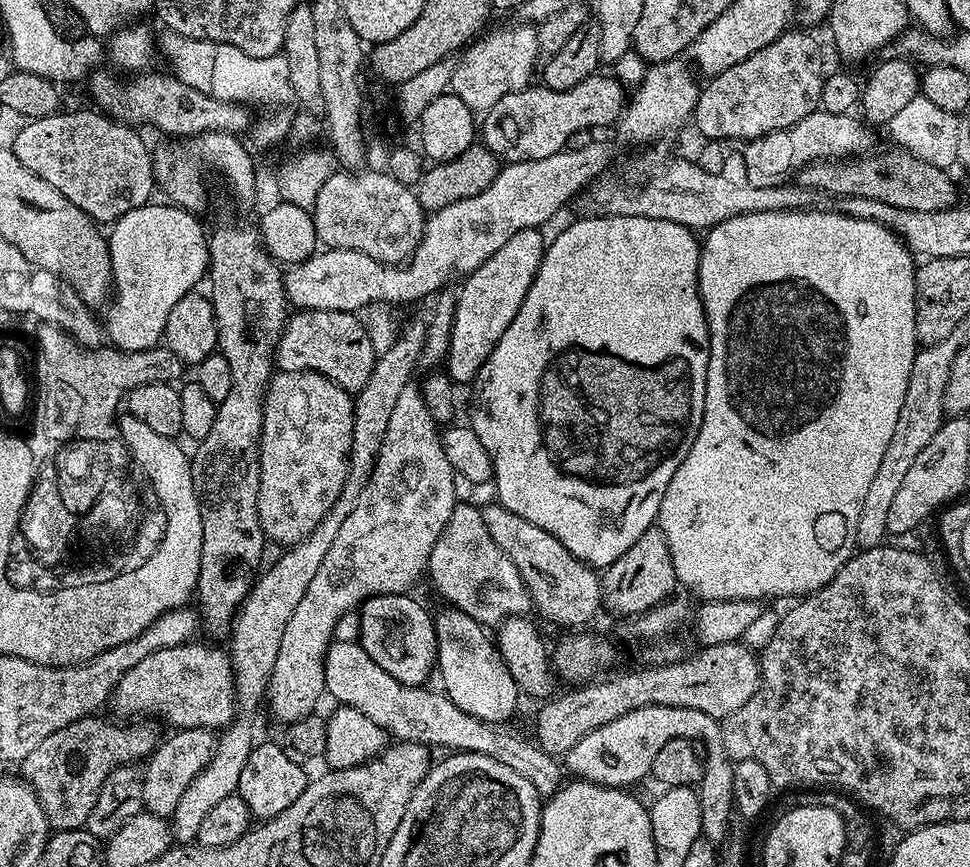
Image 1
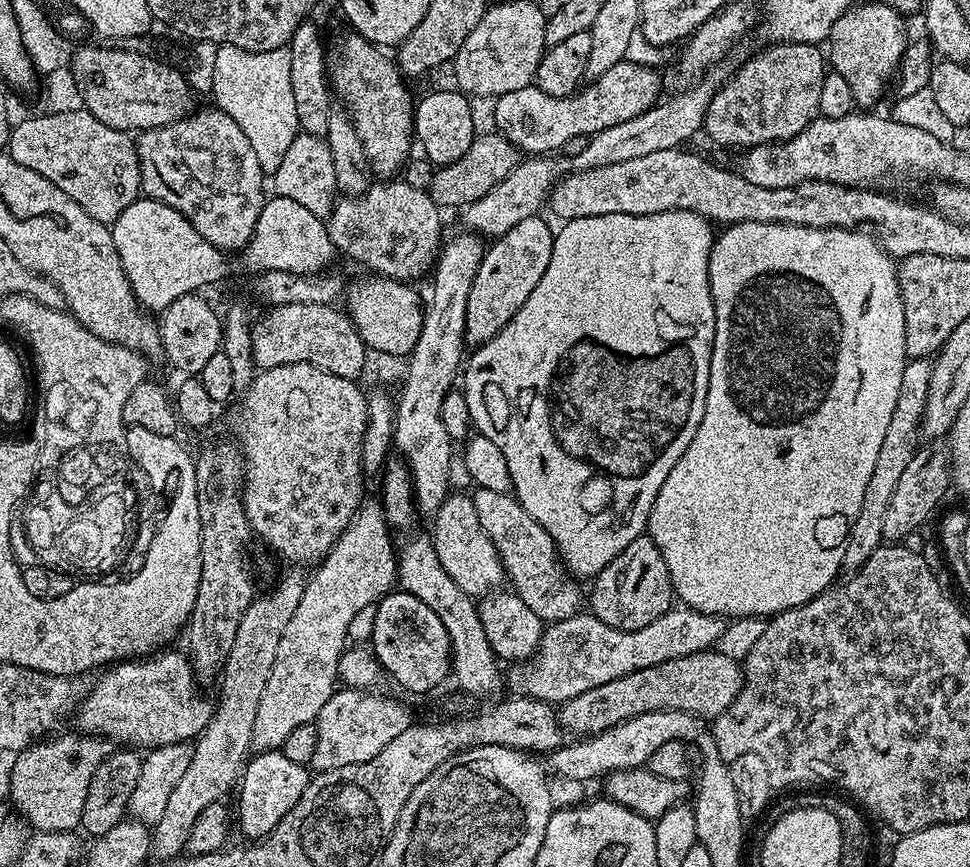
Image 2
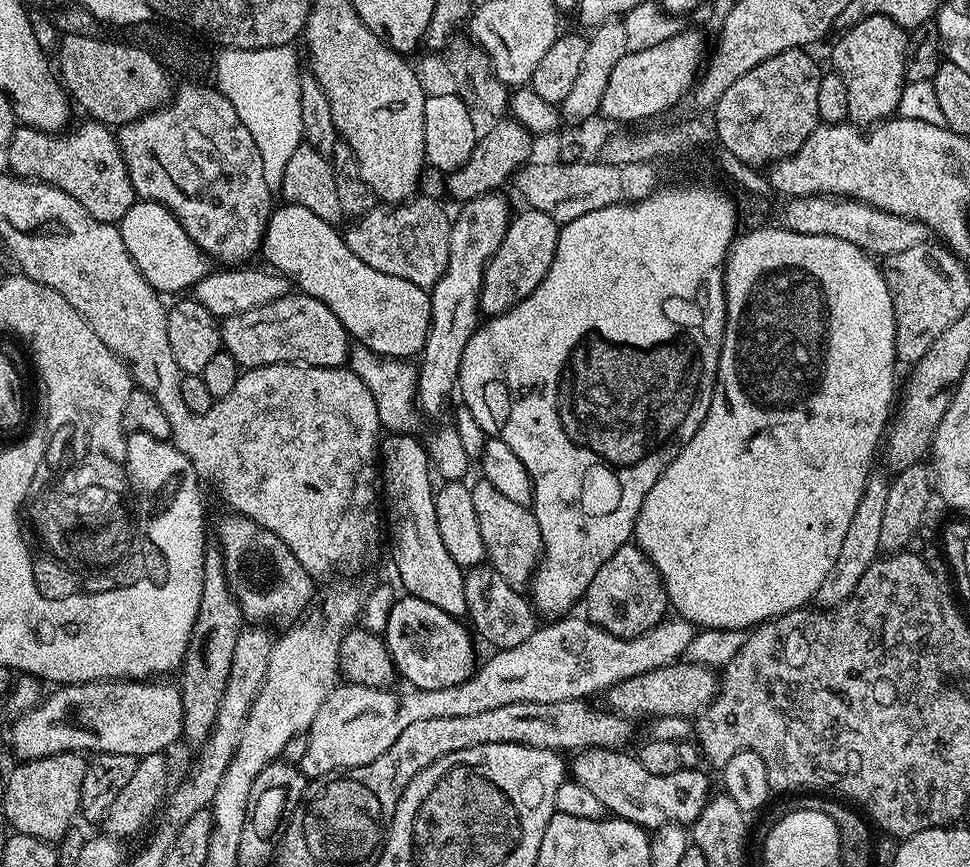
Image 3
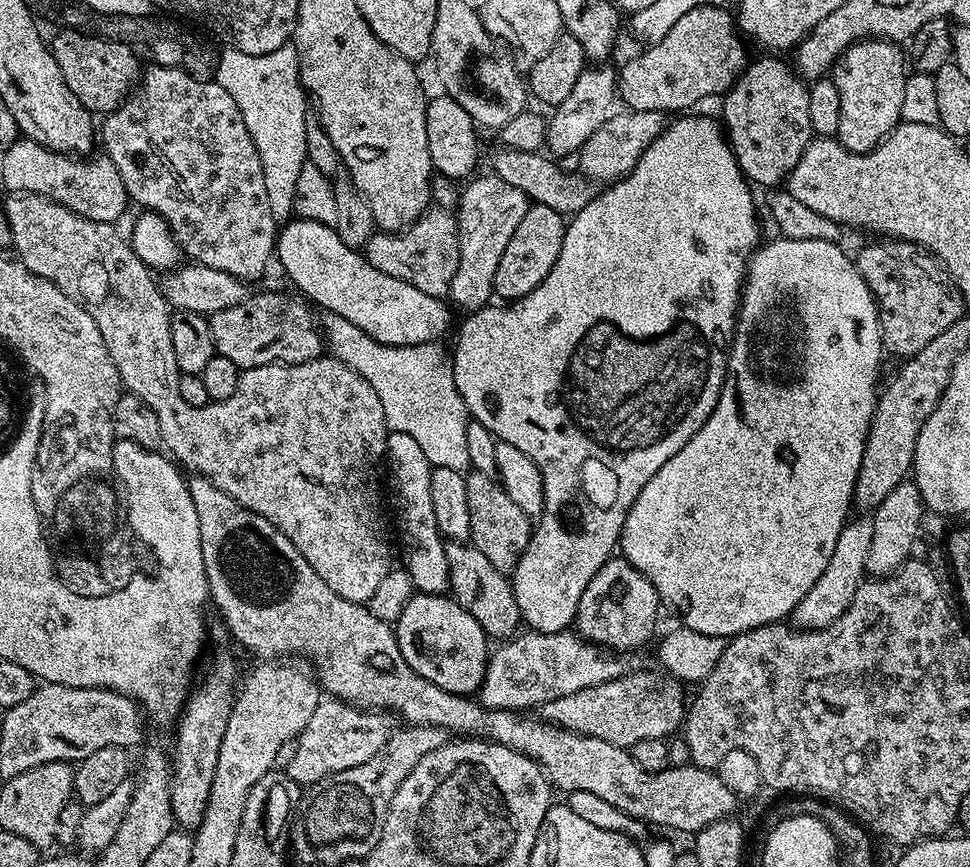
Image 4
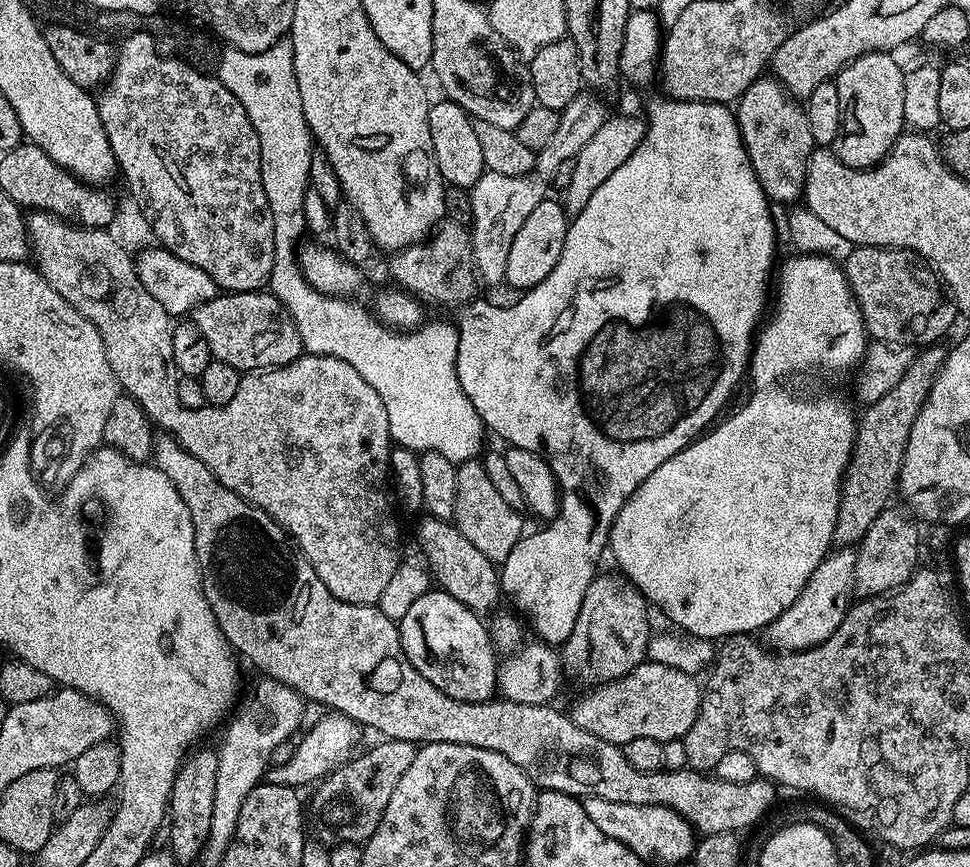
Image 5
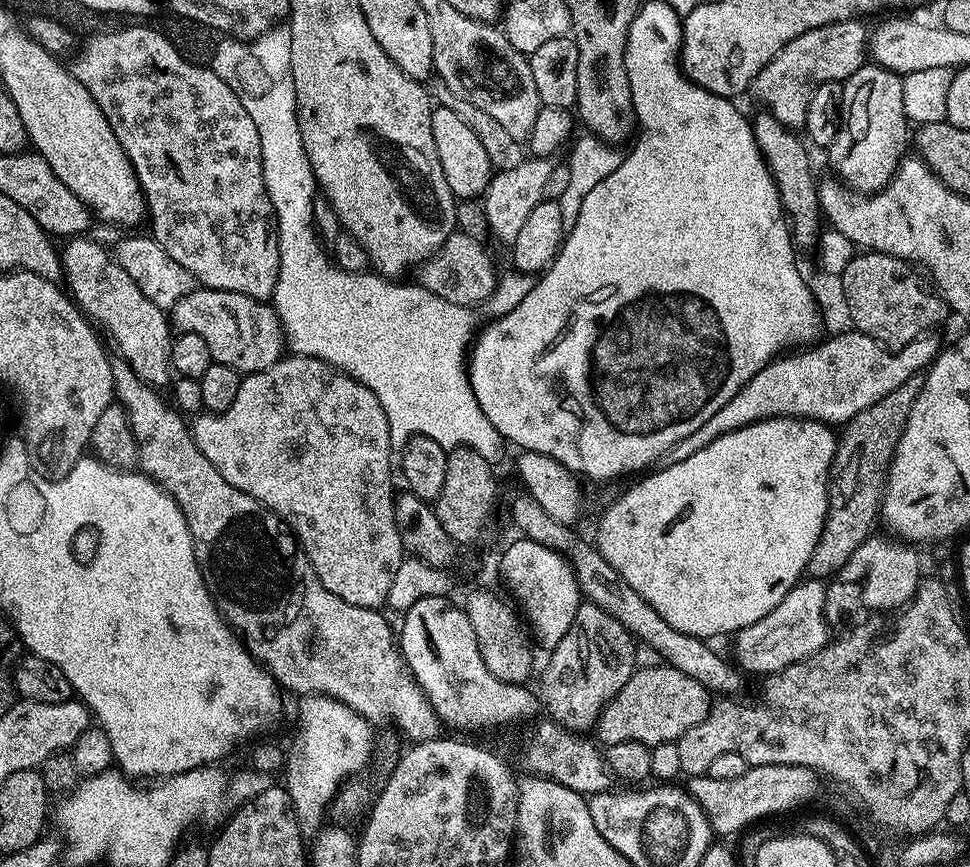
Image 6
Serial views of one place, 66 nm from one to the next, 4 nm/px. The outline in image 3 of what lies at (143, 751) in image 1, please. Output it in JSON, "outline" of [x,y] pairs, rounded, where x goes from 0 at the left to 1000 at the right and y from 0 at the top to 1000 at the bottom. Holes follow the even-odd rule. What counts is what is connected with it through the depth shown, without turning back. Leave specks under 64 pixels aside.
{"outline":[[[65,867],[15,882],[4,909],[4,941],[13,961],[62,971],[82,941],[85,897],[89,897],[91,877],[80,867]]]}

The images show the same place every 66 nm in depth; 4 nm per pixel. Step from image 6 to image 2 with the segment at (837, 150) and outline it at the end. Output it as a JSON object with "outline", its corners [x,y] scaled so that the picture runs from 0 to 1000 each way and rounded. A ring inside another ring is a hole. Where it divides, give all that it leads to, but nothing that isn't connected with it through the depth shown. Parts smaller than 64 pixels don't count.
{"outline":[[[909,2],[876,8],[856,35],[852,47],[852,69],[857,82],[868,85],[885,122],[899,122],[907,115],[911,100],[925,87],[928,68],[938,48],[932,38],[933,20]]]}

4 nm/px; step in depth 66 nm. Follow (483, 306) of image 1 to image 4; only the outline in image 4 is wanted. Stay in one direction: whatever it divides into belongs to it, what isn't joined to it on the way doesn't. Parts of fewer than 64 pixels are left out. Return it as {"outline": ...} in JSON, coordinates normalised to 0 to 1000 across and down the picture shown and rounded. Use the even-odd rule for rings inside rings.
{"outline":[[[545,234],[542,248],[538,256],[534,256],[534,265],[526,275],[522,283],[522,290],[518,293],[518,302],[513,302],[513,311],[509,316],[508,338],[516,341],[516,347],[527,348],[537,346],[546,334],[551,334],[567,316],[571,302],[575,302],[575,293],[579,288],[582,250],[575,242],[567,242],[567,238]]]}

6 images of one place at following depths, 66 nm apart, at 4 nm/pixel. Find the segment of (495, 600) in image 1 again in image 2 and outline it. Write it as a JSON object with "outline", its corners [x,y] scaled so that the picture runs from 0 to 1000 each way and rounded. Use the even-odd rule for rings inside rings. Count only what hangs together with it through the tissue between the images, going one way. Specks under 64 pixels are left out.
{"outline":[[[474,565],[467,566],[447,592],[446,600],[449,601],[445,604],[443,617],[452,646],[456,648],[456,657],[460,657],[460,662],[464,662],[468,671],[472,671],[481,687],[502,687],[521,672],[520,654],[505,621],[501,621],[501,611],[497,611],[497,602],[493,602],[493,592],[489,589],[486,571]]]}

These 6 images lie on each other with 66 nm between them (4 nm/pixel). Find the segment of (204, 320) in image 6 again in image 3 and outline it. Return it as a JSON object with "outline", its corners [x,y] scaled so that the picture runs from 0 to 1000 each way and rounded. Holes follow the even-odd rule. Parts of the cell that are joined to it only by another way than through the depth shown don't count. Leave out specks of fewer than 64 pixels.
{"outline":[[[308,334],[298,336],[282,348],[274,348],[274,353],[230,366],[227,394],[230,405],[236,406],[252,427],[279,420],[354,424],[361,415],[361,389],[344,358]]]}

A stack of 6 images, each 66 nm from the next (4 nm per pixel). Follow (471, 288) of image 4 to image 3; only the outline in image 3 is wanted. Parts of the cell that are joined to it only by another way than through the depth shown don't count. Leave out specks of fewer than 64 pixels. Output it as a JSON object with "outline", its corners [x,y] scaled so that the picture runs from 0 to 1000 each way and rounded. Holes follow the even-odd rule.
{"outline":[[[506,219],[500,220],[488,231],[477,232],[474,246],[469,246],[466,264],[464,265],[464,298],[460,302],[460,311],[456,321],[443,333],[445,343],[445,370],[441,374],[441,388],[431,407],[431,433],[429,436],[429,458],[432,469],[441,475],[449,475],[462,456],[467,456],[474,433],[474,419],[476,408],[480,404],[480,394],[491,383],[493,370],[496,368],[495,336],[499,329],[499,313],[505,302],[505,298],[518,284],[518,275],[522,275],[526,243],[524,235],[515,226],[510,226]]]}

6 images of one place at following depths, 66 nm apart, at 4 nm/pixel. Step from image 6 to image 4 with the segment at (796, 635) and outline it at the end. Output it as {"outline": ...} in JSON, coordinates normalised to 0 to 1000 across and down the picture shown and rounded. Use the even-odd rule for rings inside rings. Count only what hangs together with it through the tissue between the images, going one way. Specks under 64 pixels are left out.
{"outline":[[[875,599],[870,606],[868,616],[864,616],[864,630],[860,634],[860,644],[856,644],[856,653],[835,676],[835,685],[823,694],[823,699],[816,705],[815,714],[820,723],[828,727],[830,724],[851,724],[860,719],[880,694],[880,685],[885,685],[888,674],[893,668],[895,654],[893,644],[897,639],[897,623],[901,621],[901,607],[898,599],[882,600]]]}

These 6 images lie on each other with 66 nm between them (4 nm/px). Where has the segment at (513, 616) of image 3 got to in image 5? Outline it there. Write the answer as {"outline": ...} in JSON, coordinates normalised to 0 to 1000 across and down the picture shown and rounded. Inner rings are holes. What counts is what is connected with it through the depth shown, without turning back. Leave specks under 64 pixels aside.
{"outline":[[[443,594],[436,596],[437,601],[429,609],[429,623],[433,626],[435,636],[441,640],[439,647],[444,663],[447,666],[455,679],[463,683],[472,694],[476,694],[485,704],[492,708],[499,706],[506,707],[514,692],[518,692],[515,681],[515,661],[512,652],[508,651],[497,634],[493,634],[489,629],[476,617],[470,609],[469,603],[461,600],[453,600]]]}

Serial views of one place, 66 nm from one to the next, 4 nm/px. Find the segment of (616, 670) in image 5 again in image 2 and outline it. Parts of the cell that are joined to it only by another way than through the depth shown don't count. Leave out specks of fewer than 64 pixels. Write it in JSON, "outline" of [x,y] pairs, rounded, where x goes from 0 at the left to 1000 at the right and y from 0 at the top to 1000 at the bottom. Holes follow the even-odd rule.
{"outline":[[[665,616],[654,621],[633,648],[625,652],[609,670],[610,709],[616,712],[625,722],[633,722],[637,727],[657,729],[674,713],[682,713],[695,699],[695,684],[691,657],[687,657],[687,648],[682,644],[682,634]]]}

